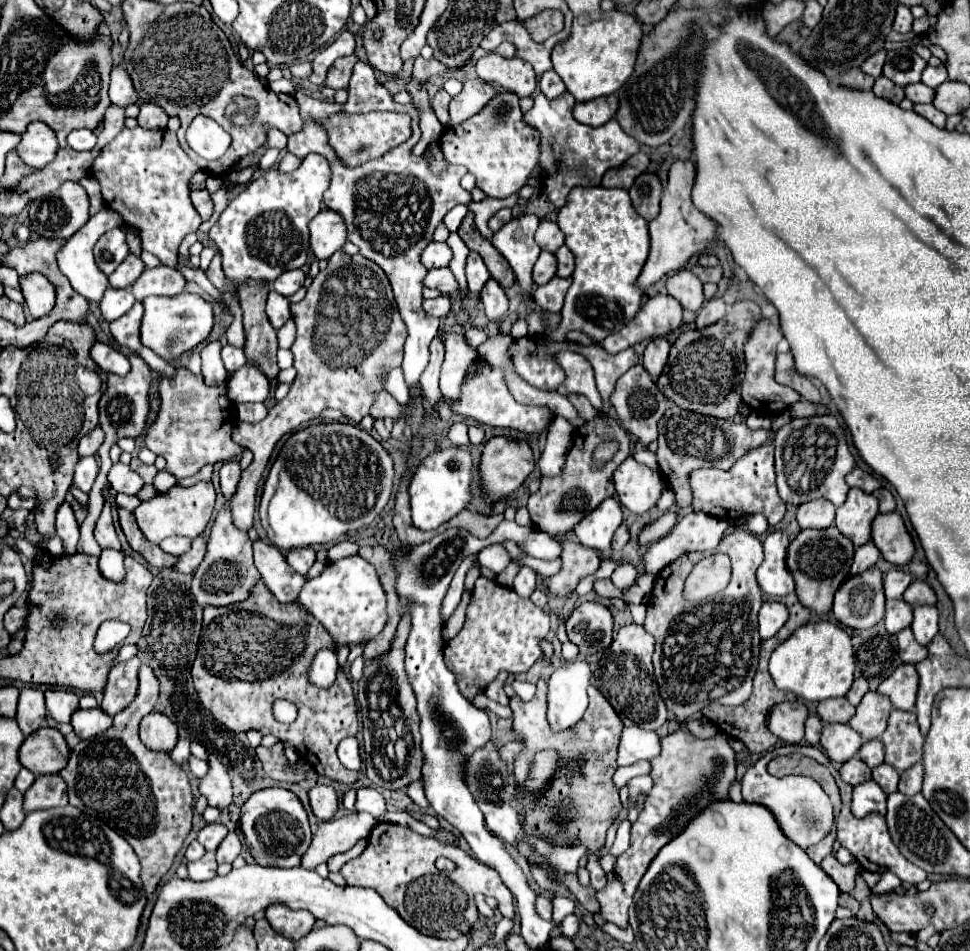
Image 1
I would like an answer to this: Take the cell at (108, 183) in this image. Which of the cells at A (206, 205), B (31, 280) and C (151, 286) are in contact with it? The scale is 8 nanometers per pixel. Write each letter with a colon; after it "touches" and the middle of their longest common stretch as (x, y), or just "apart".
A: touches (194, 206)
B: apart
C: touches (175, 269)

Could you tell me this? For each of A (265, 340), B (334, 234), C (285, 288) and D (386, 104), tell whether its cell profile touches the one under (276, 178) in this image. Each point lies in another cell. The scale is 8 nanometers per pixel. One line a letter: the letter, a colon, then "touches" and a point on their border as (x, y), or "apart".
A: touches (254, 280)
B: touches (308, 227)
C: touches (283, 272)
D: touches (330, 170)

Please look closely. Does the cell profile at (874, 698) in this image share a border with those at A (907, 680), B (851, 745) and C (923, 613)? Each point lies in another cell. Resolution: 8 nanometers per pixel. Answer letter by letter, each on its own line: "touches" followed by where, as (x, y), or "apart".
A: touches (886, 696)
B: touches (856, 731)
C: apart

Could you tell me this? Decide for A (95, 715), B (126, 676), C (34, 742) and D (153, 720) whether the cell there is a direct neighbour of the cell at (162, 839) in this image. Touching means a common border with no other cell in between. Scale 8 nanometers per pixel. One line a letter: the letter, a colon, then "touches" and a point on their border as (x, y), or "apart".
A: touches (100, 733)
B: touches (135, 694)
C: touches (67, 761)
D: touches (143, 742)

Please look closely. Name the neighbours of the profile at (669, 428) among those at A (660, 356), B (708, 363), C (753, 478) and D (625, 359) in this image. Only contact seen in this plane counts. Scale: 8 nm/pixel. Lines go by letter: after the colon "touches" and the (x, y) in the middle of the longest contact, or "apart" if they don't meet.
A: apart
B: touches (701, 414)
C: touches (717, 468)
D: apart

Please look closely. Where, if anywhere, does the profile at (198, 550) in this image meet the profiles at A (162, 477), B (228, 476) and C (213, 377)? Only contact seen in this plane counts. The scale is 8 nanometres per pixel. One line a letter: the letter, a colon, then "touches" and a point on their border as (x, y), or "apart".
A: apart
B: apart
C: apart

